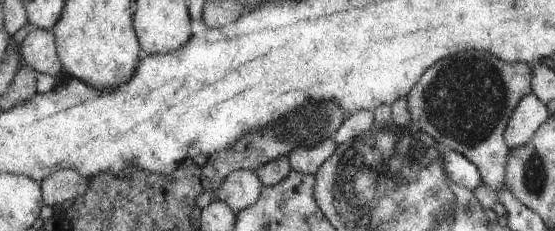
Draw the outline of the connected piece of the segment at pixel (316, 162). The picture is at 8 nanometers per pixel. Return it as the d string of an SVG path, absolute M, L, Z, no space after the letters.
M334 137L326 138L317 143L316 147L296 147L288 159L293 170L314 175L324 161L336 151Z

